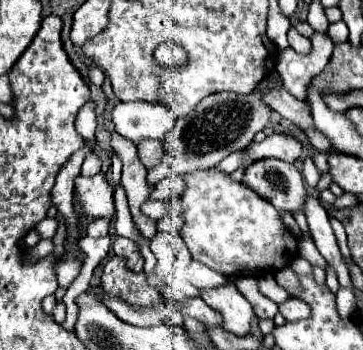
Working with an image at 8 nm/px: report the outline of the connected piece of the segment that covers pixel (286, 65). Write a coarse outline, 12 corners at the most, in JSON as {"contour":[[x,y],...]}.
{"contour":[[314,32],[310,54],[286,48],[278,70],[294,98],[306,98],[310,80],[332,58],[334,42]]}

